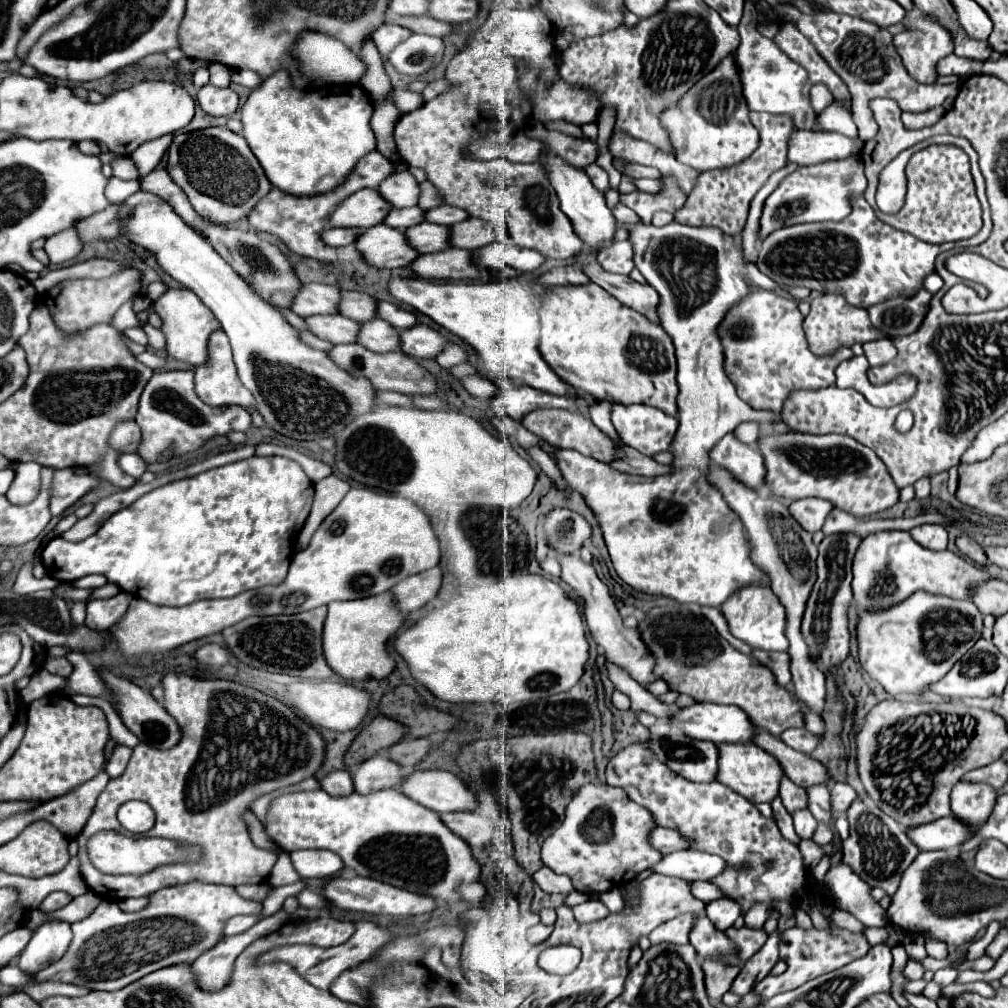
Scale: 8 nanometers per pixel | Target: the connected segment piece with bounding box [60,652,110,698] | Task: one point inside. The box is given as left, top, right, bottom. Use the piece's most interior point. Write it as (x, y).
(85, 679)

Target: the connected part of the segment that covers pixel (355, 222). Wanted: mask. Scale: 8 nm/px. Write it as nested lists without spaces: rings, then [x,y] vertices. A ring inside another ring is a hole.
[[[364,188],[338,204],[338,208],[328,218],[328,226],[370,228],[370,226],[380,224],[384,216],[388,214],[388,210],[390,210],[388,202],[384,202],[376,190]]]

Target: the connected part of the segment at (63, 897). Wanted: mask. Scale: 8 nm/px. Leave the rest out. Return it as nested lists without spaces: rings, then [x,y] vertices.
[[[52,892],[52,894],[48,894],[48,896],[44,898],[44,904],[42,904],[40,910],[44,910],[44,912],[54,912],[54,910],[66,906],[70,900],[72,900],[72,896],[66,894],[66,892]]]

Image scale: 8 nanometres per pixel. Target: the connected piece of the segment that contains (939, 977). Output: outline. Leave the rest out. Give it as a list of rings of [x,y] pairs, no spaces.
[[[958,958],[958,960],[954,960],[954,962],[952,962],[952,966],[942,968],[942,970],[938,970],[938,972],[934,972],[934,980],[936,980],[940,986],[952,984],[952,982],[956,980],[956,976],[958,976],[958,964],[962,964],[962,962],[966,962],[966,958]]]

